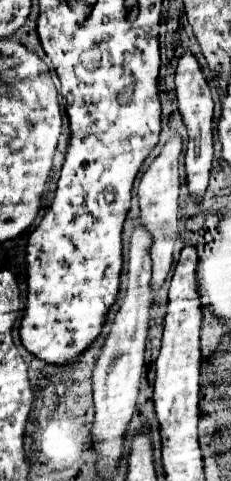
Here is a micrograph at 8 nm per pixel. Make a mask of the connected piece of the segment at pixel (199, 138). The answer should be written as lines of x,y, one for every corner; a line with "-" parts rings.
184,52
184,56
178,62
176,68
176,98
178,98
178,110
182,116
182,122
188,130
188,150
186,150
186,184
188,192
194,198
194,202
202,202
204,192
208,188
210,168
212,168
212,94
206,84
206,78
202,74
202,68
190,52

